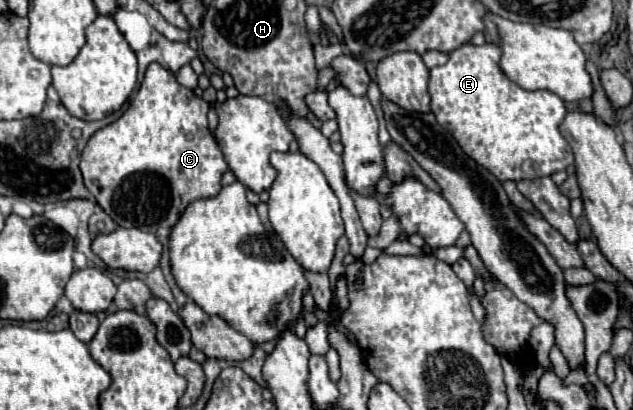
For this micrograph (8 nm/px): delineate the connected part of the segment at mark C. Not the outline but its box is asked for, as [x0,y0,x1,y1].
[81,64,227,232]

